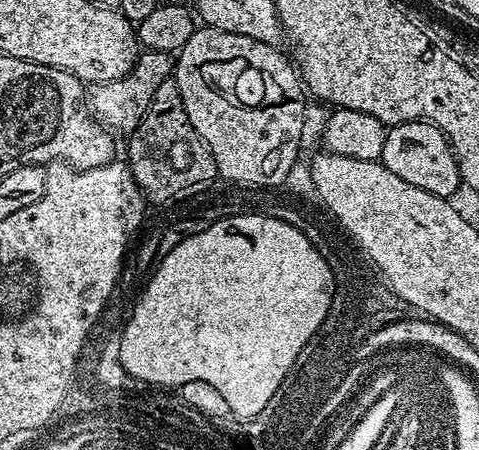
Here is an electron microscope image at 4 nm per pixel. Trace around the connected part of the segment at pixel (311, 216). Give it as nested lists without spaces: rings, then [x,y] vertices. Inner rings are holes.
[[[310,134],[305,135],[302,141],[302,159],[298,160],[293,166],[288,179],[289,185],[293,185],[293,192],[304,196],[304,204],[296,204],[292,208],[284,204],[278,204],[275,208],[272,208],[272,214],[288,224],[294,224],[296,228],[302,229],[306,234],[306,238],[309,238],[311,244],[326,258],[336,279],[336,290],[332,293],[330,310],[327,311],[326,318],[322,320],[318,330],[306,342],[308,346],[308,382],[310,384],[318,382],[318,386],[322,386],[322,390],[332,392],[330,396],[341,396],[344,401],[347,401],[355,387],[352,380],[354,374],[352,371],[347,370],[347,366],[350,365],[352,360],[351,353],[353,349],[374,330],[395,321],[413,317],[420,304],[413,308],[411,305],[412,300],[405,298],[404,292],[399,292],[396,289],[396,284],[392,284],[392,276],[388,276],[388,272],[384,272],[384,268],[380,268],[380,260],[376,260],[372,257],[372,252],[365,250],[364,240],[360,240],[360,236],[356,236],[356,232],[352,232],[352,228],[348,228],[348,224],[344,224],[344,220],[340,220],[340,212],[335,212],[332,209],[332,204],[328,204],[324,200],[324,192],[320,192],[320,184],[316,184],[316,159],[319,156],[337,157],[338,152],[317,145],[313,146],[314,140],[311,136]]]

